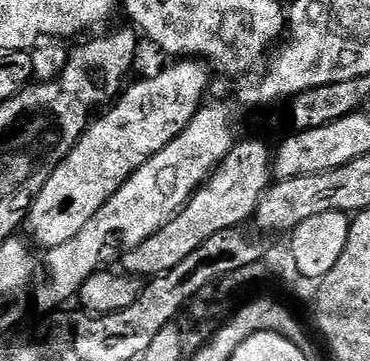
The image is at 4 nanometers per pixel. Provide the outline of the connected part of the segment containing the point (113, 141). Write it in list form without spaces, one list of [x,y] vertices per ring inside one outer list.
[[[178,59],[170,63],[167,69],[160,70],[155,77],[146,77],[135,85],[127,84],[121,96],[101,114],[103,117],[99,121],[98,118],[91,120],[76,147],[67,155],[64,163],[52,171],[48,183],[44,183],[24,222],[24,229],[30,232],[29,240],[35,246],[42,245],[41,248],[47,250],[60,247],[60,243],[68,243],[68,239],[75,237],[80,227],[84,227],[84,223],[88,223],[88,219],[92,219],[92,215],[96,215],[96,211],[100,211],[100,207],[104,207],[104,203],[116,195],[118,188],[134,172],[144,167],[152,155],[164,151],[164,147],[168,147],[168,143],[172,143],[172,139],[176,139],[176,135],[180,135],[184,127],[192,123],[198,110],[203,108],[202,96],[210,85],[209,72],[211,70],[201,60]]]

